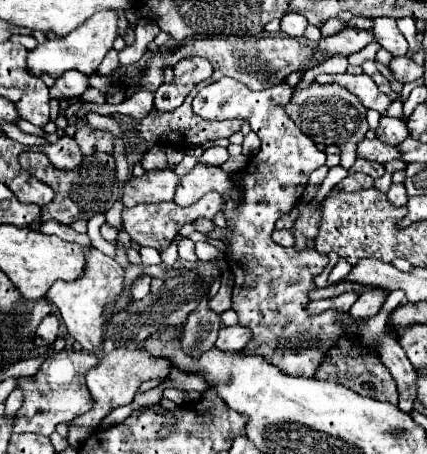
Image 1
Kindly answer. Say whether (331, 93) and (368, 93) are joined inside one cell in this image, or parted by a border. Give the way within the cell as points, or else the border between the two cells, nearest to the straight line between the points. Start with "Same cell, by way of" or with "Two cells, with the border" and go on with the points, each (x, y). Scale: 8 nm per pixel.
Two cells, with the border (315, 82), (320, 84), (338, 83), (348, 92), (354, 93), (355, 97), (359, 98), (360, 104), (363, 104), (363, 107), (368, 110)

